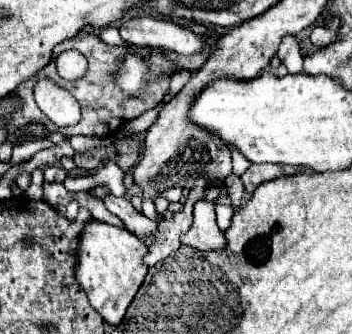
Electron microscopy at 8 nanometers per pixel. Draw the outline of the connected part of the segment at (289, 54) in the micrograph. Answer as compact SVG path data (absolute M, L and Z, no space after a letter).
M289 35L281 41L279 47L279 59L289 69L289 73L301 73L303 71L303 57L299 51L299 41L295 35Z

